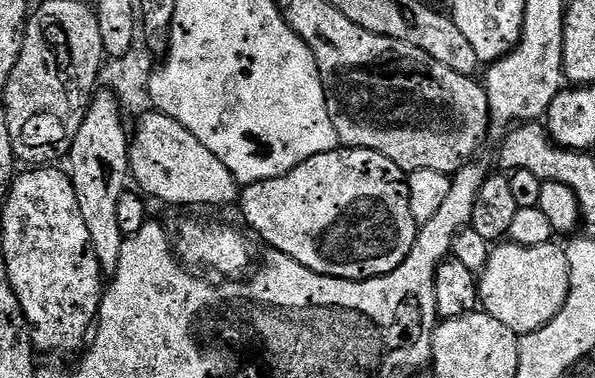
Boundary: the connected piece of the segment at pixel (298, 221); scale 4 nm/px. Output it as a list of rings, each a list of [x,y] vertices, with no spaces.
[[[341,146],[335,148],[333,152],[318,154],[306,162],[302,162],[297,168],[287,172],[285,176],[243,185],[238,197],[239,208],[241,214],[244,215],[245,222],[269,244],[267,247],[271,251],[286,254],[290,258],[294,258],[294,262],[298,262],[318,274],[329,276],[330,278],[342,278],[343,280],[369,280],[375,276],[390,274],[390,270],[398,270],[398,266],[402,266],[402,262],[410,254],[418,231],[414,214],[410,214],[410,190],[408,189],[406,173],[398,166],[394,166],[394,162],[390,162],[390,158],[386,158],[386,154],[378,154],[374,150],[366,150],[365,148],[346,148]]]

